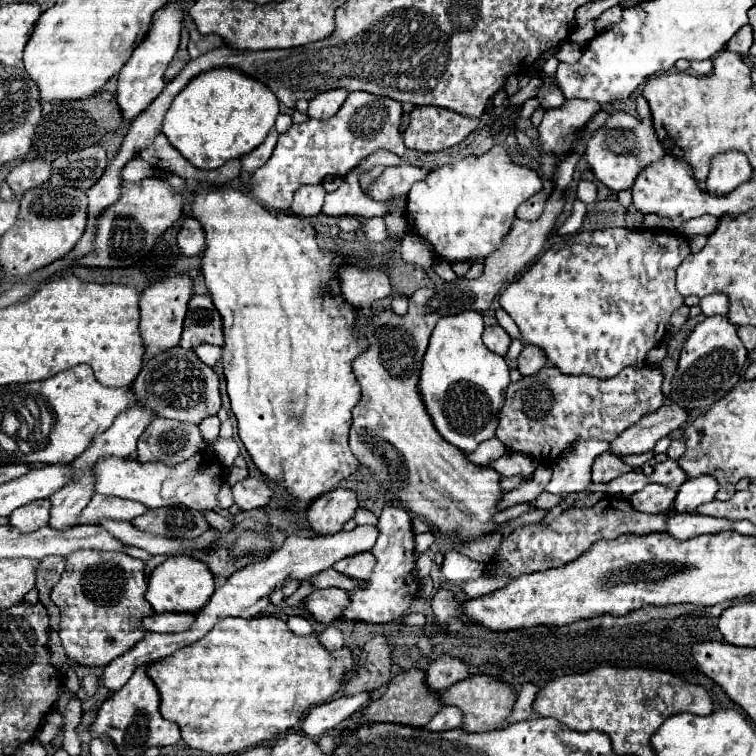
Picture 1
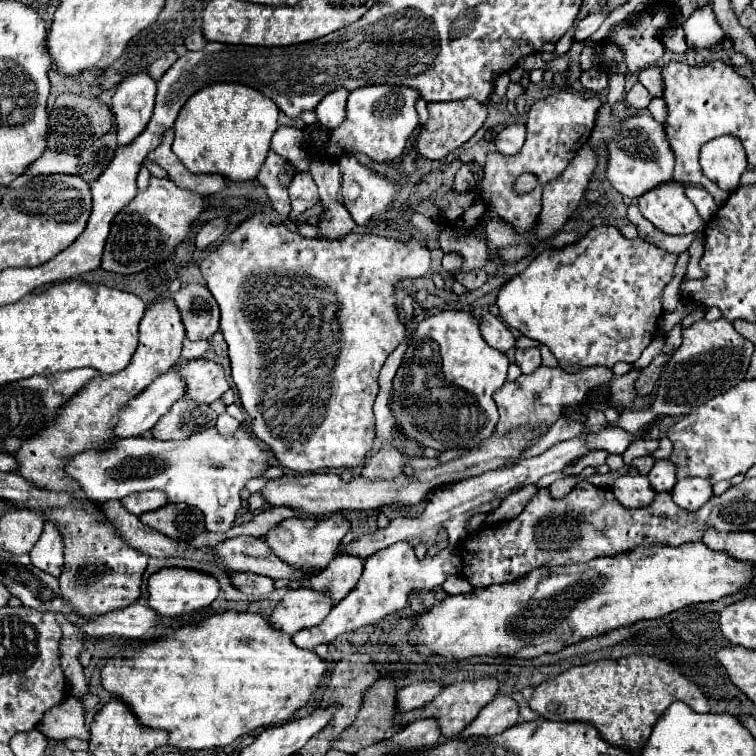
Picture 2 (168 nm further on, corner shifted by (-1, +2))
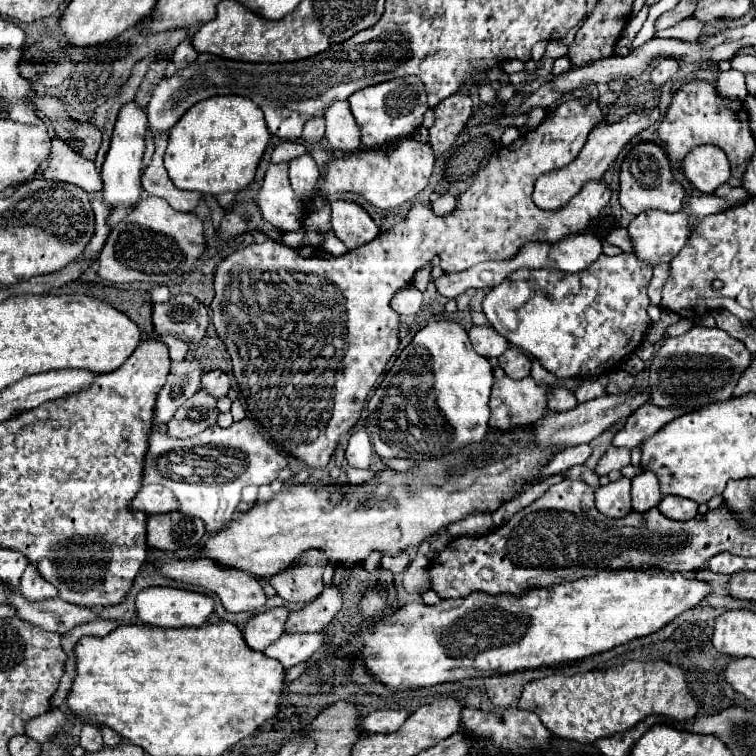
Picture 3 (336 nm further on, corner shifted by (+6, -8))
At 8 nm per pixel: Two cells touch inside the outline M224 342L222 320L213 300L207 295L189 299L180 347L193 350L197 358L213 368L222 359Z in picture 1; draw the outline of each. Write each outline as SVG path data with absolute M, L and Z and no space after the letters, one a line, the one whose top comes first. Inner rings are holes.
M193 294L187 305L180 347L188 350L203 344L222 347L223 342L222 320L213 300L208 294Z
M203 344L192 348L205 365L213 368L222 359L222 347L210 344Z

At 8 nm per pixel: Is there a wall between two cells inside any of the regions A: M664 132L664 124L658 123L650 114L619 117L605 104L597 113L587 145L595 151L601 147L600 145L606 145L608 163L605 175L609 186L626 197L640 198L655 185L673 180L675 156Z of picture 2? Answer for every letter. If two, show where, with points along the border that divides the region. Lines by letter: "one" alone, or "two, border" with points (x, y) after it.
A: one

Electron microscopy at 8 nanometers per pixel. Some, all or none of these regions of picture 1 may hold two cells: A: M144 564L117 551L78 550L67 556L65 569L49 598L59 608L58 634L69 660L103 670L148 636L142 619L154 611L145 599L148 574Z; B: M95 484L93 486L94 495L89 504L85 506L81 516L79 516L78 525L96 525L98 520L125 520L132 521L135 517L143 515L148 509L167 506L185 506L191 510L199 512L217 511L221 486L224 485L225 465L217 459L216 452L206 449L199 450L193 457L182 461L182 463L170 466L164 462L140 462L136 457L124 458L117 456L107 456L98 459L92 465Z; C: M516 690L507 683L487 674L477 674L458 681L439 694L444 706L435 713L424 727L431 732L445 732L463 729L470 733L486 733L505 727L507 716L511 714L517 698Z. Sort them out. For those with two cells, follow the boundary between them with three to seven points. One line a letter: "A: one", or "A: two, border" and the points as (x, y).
A: one
B: two, border (94, 494), (99, 493), (113, 497), (129, 498), (133, 501), (141, 502), (148, 508)
C: two, border (444, 706), (453, 705), (460, 710), (462, 715), (459, 723), (460, 727)

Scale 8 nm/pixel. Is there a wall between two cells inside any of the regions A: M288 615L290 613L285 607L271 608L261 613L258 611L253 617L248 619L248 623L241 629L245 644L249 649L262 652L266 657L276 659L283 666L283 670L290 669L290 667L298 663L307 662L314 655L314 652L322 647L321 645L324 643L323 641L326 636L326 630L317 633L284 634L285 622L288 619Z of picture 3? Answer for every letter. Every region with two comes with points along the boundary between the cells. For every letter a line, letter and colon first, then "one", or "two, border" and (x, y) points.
A: two, border (284, 634), (270, 642), (263, 651)

